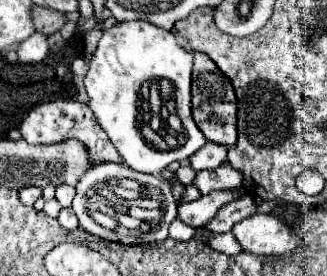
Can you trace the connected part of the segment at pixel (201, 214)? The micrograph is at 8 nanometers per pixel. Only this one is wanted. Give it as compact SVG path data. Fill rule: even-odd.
M222 190L222 192L212 192L208 196L200 196L194 202L184 202L178 206L178 218L192 226L192 228L200 228L204 226L224 204L230 204L232 200L236 200L236 192L232 190Z

